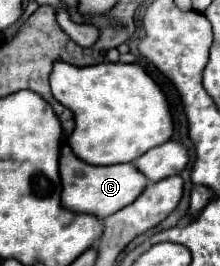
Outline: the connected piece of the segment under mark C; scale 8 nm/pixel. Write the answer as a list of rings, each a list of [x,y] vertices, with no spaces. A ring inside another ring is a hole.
[[[65,146],[61,152],[61,180],[63,180],[63,194],[61,194],[63,206],[67,210],[95,214],[101,220],[135,202],[137,196],[149,184],[149,180],[131,162],[115,166],[91,166],[79,160],[69,146]]]

